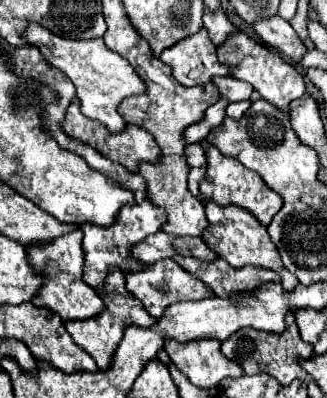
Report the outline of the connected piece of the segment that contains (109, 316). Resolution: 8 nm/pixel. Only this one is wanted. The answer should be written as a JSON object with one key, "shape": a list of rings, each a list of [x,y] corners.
{"shape":[[[112,271],[112,275],[108,275],[108,287],[104,287],[104,295],[102,295],[106,309],[96,315],[96,319],[84,319],[84,321],[76,321],[76,323],[64,323],[66,331],[72,335],[72,339],[76,341],[76,345],[80,345],[98,365],[100,371],[110,369],[114,351],[124,335],[124,331],[132,325],[138,327],[152,327],[156,323],[156,319],[152,315],[148,315],[148,311],[144,309],[144,305],[128,293],[126,283],[124,283],[124,275],[120,275],[120,271]]]}

